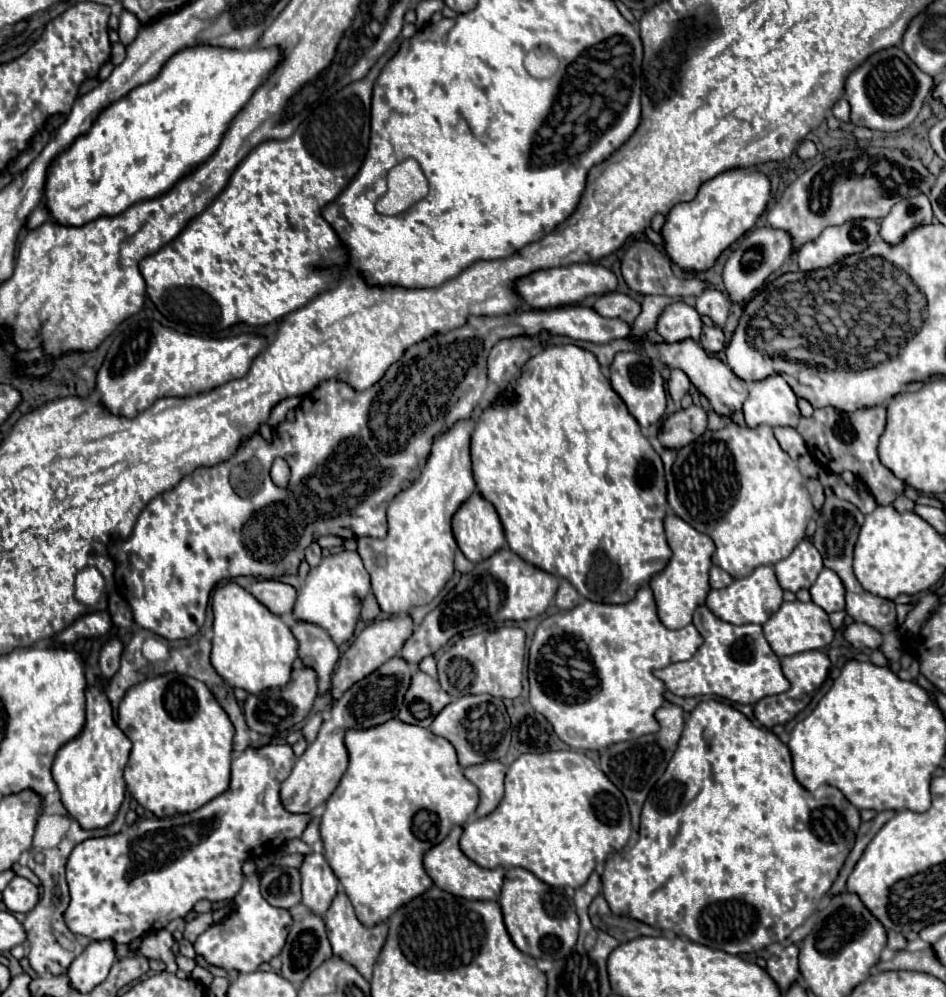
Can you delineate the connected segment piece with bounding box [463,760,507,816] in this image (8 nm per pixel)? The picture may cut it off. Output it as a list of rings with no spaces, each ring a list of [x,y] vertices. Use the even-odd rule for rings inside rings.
[[[499,760],[483,762],[477,766],[469,766],[463,770],[465,778],[473,782],[479,788],[479,806],[475,810],[477,816],[485,816],[497,808],[497,804],[503,798],[503,778],[505,778],[507,766]]]

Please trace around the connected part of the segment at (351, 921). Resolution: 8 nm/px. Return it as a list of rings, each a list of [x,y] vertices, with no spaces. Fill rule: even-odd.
[[[339,888],[339,892],[335,894],[329,910],[325,912],[325,924],[327,924],[327,936],[331,940],[331,946],[333,946],[333,954],[347,960],[349,964],[353,964],[367,980],[371,980],[371,972],[373,972],[373,964],[381,952],[381,946],[387,938],[387,924],[381,922],[381,924],[375,924],[373,928],[367,928],[363,926],[355,912],[353,912],[353,906],[347,898],[347,894]]]

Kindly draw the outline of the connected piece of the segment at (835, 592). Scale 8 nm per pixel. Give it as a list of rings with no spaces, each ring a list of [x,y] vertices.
[[[823,568],[821,574],[817,576],[815,584],[809,588],[811,598],[817,606],[821,606],[827,614],[839,612],[845,608],[845,598],[843,598],[843,582],[841,578],[829,570]]]

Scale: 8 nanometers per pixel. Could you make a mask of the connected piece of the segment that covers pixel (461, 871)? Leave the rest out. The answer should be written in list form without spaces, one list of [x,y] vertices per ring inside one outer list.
[[[455,826],[449,836],[433,846],[431,850],[425,852],[423,856],[423,866],[427,870],[427,874],[431,876],[433,884],[453,896],[459,898],[467,898],[467,900],[497,900],[499,892],[501,892],[501,884],[503,884],[503,876],[505,876],[505,868],[481,868],[477,866],[473,860],[469,860],[461,850],[459,850],[459,836],[463,832],[463,826]]]

